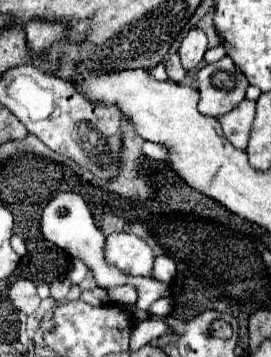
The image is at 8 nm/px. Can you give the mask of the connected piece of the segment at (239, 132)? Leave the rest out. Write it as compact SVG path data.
M243 99L233 111L219 117L225 137L233 147L247 149L253 119L255 119L255 101L249 101L249 99Z

